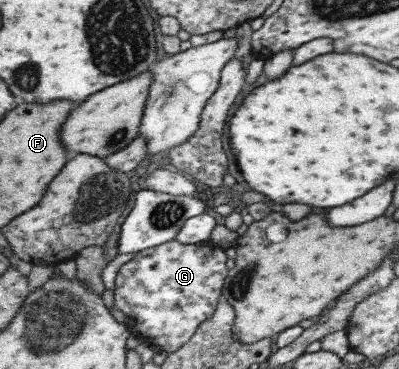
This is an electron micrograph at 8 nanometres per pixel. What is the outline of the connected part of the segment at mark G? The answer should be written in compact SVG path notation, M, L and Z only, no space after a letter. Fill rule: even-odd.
M171 241L160 244L160 246L154 246L137 252L129 262L126 262L117 270L115 286L113 288L114 304L118 310L124 312L129 318L128 328L131 334L138 336L142 343L146 342L148 346L155 347L156 351L172 353L176 352L181 346L184 346L184 344L192 338L194 332L198 330L198 326L200 326L204 320L208 320L208 318L216 312L216 304L218 304L218 300L221 299L222 289L229 271L228 266L226 266L226 260L228 260L228 257L226 257L225 249L222 248L222 246L207 244L206 242L184 244Z

